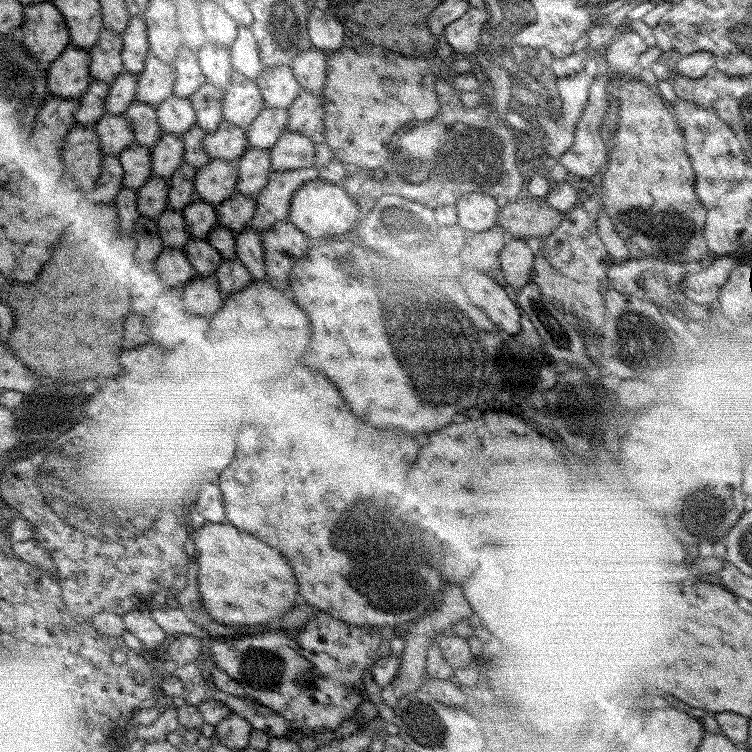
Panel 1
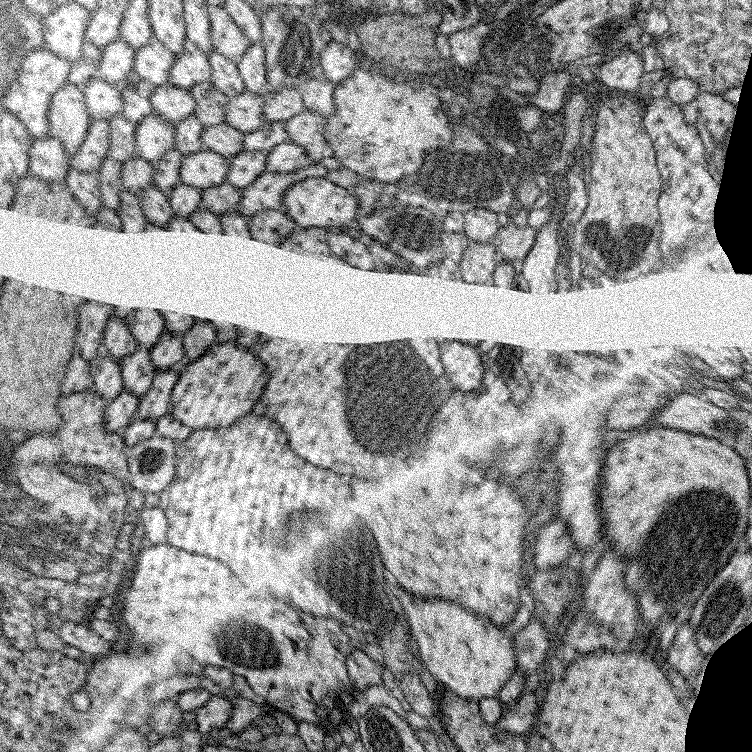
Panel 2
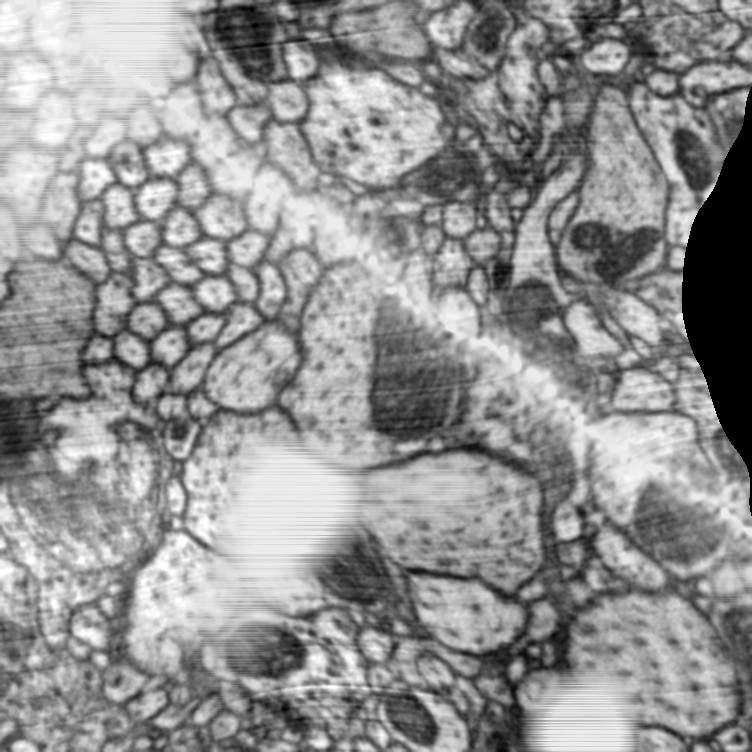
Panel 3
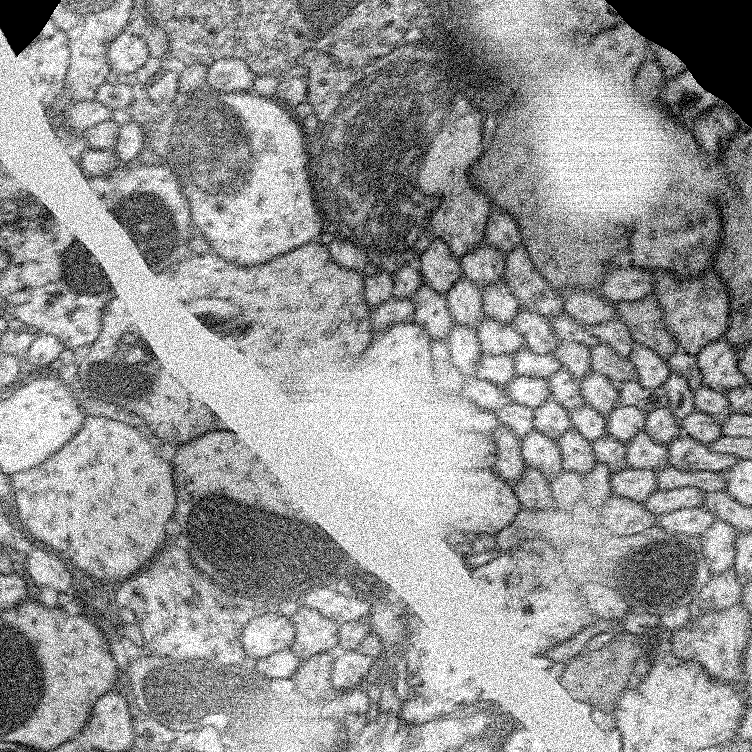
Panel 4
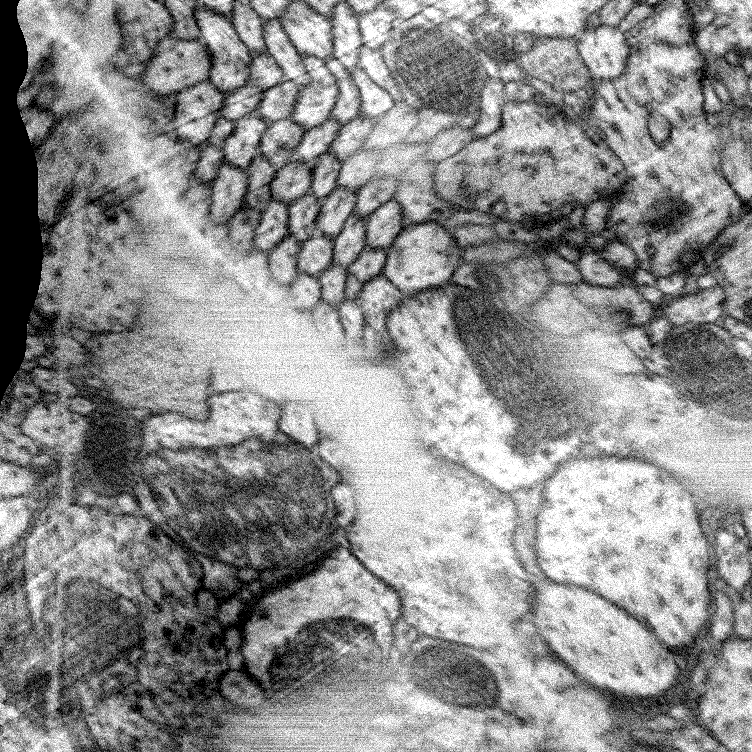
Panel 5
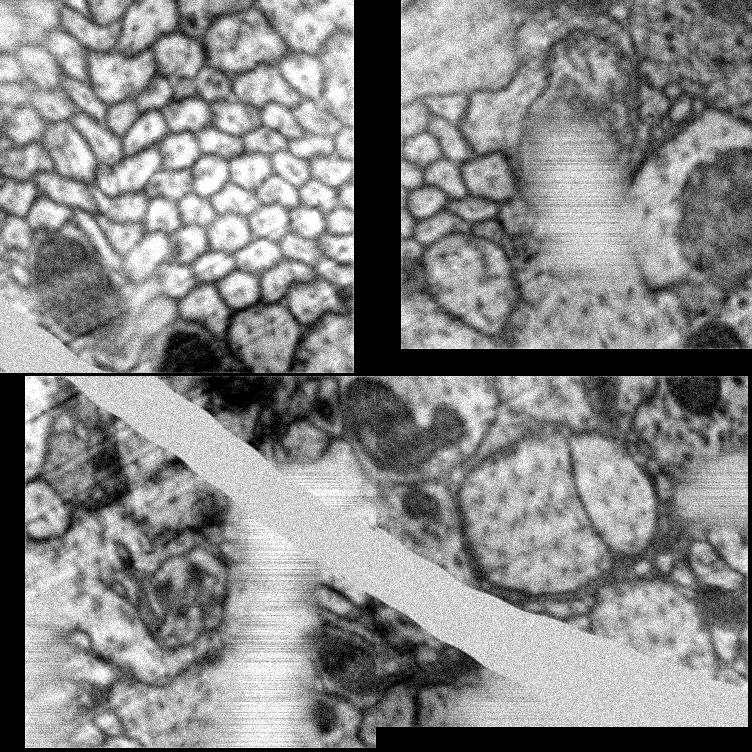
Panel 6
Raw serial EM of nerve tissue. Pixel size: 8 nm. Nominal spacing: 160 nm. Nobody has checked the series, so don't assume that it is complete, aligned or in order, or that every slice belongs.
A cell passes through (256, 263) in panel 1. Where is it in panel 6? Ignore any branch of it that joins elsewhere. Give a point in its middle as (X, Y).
(346, 277)

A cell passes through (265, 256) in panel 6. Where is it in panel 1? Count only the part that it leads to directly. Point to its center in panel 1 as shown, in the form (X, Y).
(255, 167)

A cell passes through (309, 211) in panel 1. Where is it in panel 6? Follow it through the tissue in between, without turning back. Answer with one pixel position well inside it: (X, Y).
(264, 339)

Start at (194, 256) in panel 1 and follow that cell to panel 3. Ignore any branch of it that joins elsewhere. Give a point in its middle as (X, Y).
(214, 291)

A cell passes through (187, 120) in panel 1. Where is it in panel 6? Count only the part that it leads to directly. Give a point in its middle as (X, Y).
(207, 178)

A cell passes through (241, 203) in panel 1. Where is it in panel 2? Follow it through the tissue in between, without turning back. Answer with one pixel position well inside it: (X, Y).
(221, 199)

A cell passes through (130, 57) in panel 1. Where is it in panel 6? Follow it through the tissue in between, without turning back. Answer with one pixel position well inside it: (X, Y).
(150, 129)

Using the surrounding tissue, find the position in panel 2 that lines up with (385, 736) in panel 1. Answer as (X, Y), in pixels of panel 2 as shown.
(352, 737)

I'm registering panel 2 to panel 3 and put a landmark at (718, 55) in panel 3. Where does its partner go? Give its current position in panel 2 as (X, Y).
(731, 69)

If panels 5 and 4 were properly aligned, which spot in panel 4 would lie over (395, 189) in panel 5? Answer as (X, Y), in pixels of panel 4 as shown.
(558, 496)

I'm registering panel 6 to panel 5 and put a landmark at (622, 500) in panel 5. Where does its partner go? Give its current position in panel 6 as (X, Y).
(496, 525)

